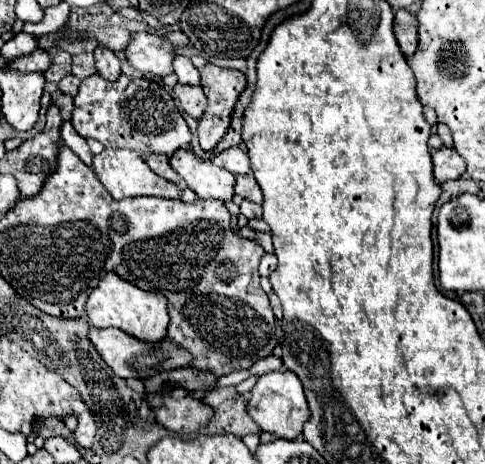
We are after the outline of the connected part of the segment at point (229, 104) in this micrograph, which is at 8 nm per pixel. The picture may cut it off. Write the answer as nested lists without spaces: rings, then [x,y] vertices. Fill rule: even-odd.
[[[207,64],[201,70],[201,86],[209,100],[203,120],[199,120],[197,136],[203,150],[211,150],[225,134],[229,116],[239,92],[245,88],[245,76],[239,70]]]

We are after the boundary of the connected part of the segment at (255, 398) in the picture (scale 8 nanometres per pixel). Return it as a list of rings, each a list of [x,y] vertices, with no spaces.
[[[277,370],[259,376],[257,384],[251,390],[251,400],[247,402],[247,414],[259,424],[261,430],[271,432],[277,438],[295,440],[309,418],[309,408],[299,378],[289,370]]]

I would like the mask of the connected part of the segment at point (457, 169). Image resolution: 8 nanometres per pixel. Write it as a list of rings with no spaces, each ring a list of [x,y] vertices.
[[[453,148],[431,150],[433,158],[433,176],[441,184],[445,180],[455,180],[465,172],[465,160]]]

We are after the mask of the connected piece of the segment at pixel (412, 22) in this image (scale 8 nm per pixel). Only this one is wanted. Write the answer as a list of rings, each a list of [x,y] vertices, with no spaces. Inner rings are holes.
[[[407,10],[395,12],[395,36],[397,36],[397,42],[405,56],[415,54],[415,50],[417,50],[417,42],[419,42],[417,28],[419,28],[419,22],[417,22],[415,14],[411,14]]]

